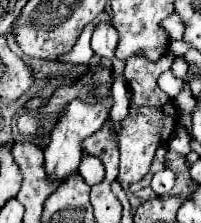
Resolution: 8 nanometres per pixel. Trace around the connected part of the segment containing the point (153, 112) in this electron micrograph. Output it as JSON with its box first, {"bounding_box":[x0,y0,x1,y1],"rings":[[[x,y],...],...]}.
{"bounding_box":[117,52,179,184],"rings":[[[167,52],[157,62],[149,62],[141,56],[135,56],[135,58],[129,58],[129,62],[125,64],[123,78],[127,82],[131,98],[129,98],[129,114],[119,122],[121,130],[117,134],[119,152],[121,152],[117,180],[121,184],[133,184],[133,182],[143,180],[143,176],[151,168],[155,152],[159,148],[167,148],[167,142],[169,142],[169,138],[171,138],[171,134],[177,126],[177,120],[179,120],[177,108],[175,108],[173,100],[169,96],[165,96],[165,92],[161,92],[159,86],[157,86],[159,74],[169,70],[171,64],[173,64],[173,54],[171,52]]]}

